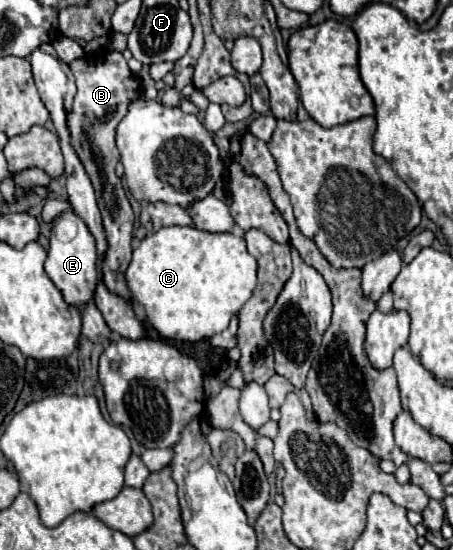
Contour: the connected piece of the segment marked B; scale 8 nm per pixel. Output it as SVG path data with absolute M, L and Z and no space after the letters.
M116 50L76 58L70 62L70 70L74 72L76 86L78 86L72 108L68 112L70 140L72 140L72 148L76 148L76 154L80 156L80 162L84 164L84 170L88 172L88 178L94 186L104 228L108 234L108 252L104 262L100 264L102 280L114 294L130 300L132 296L128 292L128 284L124 284L124 268L128 268L132 258L134 212L122 188L122 182L116 176L116 164L120 160L120 154L114 144L114 130L118 122L124 118L128 104L134 100L134 84L136 84L136 96L140 94L140 82L138 82L138 76L130 72L124 56Z

